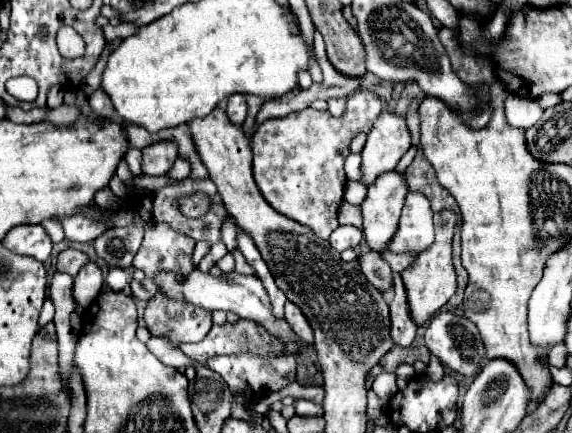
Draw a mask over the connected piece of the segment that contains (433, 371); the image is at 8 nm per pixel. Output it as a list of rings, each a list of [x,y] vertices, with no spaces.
[[[431,356],[431,362],[427,366],[427,376],[431,380],[441,380],[445,376],[445,368],[443,368],[443,364],[439,360],[435,360],[435,356]]]

